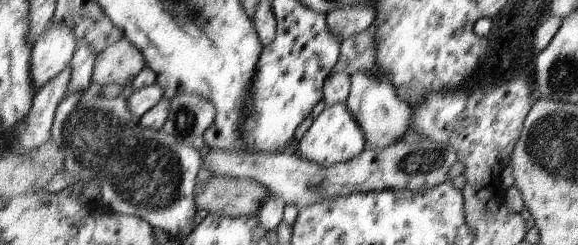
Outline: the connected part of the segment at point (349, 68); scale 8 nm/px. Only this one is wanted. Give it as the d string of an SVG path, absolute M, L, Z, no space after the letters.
M376 22L361 34L342 42L341 56L334 68L336 73L345 73L351 76L359 71L377 71L375 29Z

